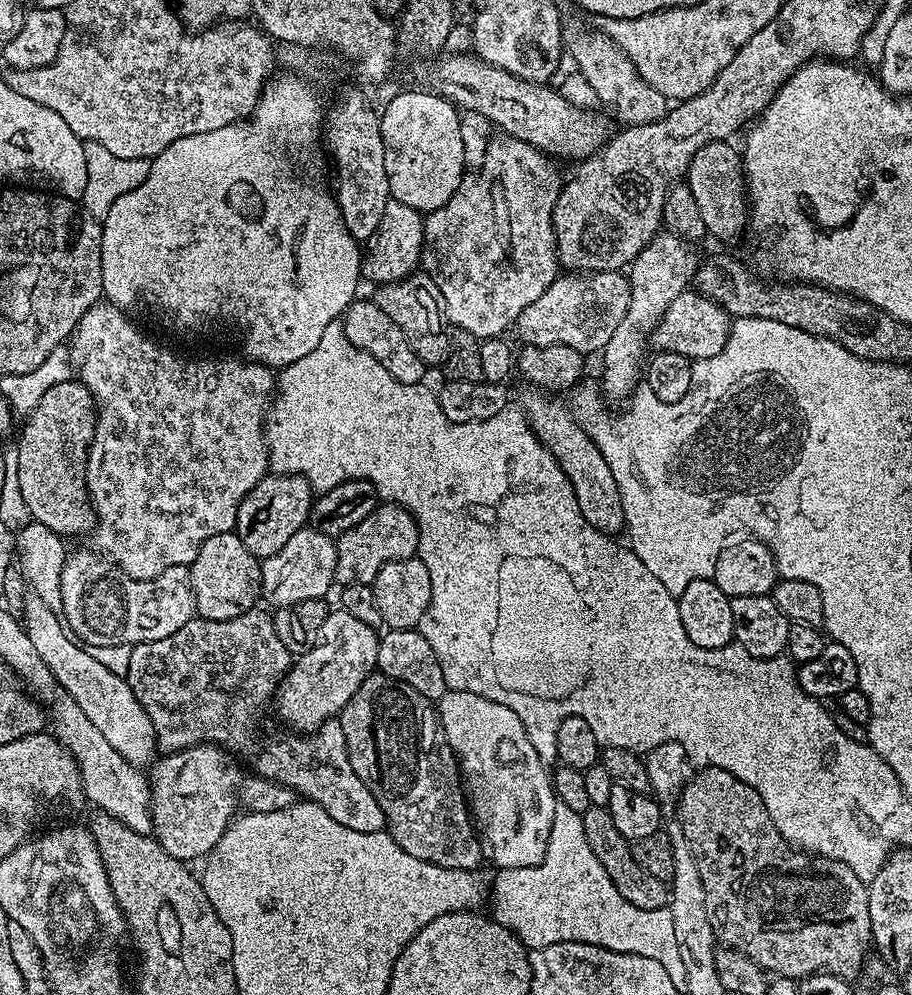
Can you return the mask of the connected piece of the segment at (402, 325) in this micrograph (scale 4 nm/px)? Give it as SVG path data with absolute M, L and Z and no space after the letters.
M413 274L402 280L393 280L391 284L382 284L375 289L374 299L383 312L398 325L398 330L406 334L414 354L422 358L425 366L443 365L448 353L446 317L442 307L440 293L436 291L436 282L431 275Z

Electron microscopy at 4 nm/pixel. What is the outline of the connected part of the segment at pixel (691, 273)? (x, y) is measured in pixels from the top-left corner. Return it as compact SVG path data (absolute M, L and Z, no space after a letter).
M661 231L627 269L628 285L632 291L630 306L626 310L626 318L622 318L618 330L614 330L610 342L606 342L602 350L602 357L604 356L602 392L609 401L612 399L624 402L631 397L638 384L636 379L639 376L641 379L642 376L642 365L646 360L644 351L649 351L653 329L666 312L666 306L670 306L670 302L674 302L678 294L689 291L698 267L698 259L696 260L695 254L688 248L691 248L689 241L675 236L670 231Z

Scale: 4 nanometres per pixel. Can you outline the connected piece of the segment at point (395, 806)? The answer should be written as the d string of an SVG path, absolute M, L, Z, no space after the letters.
M373 674L366 678L366 682L362 682L362 686L358 686L358 690L352 695L350 702L346 702L346 706L340 711L338 719L342 726L342 734L346 734L350 766L354 766L354 774L358 774L358 778L362 778L368 783L370 794L374 794L374 798L378 798L378 806L382 806L386 831L394 838L394 842L398 842L398 846L402 846L402 850L406 850L406 854L414 854L414 858L422 858L426 862L437 864L443 868L466 870L467 868L481 867L480 838L466 799L466 789L462 783L460 766L456 763L456 755L448 745L443 730L440 729L440 717L433 701L418 694L418 690L414 690L414 686L406 686L406 682L398 682L389 676Z

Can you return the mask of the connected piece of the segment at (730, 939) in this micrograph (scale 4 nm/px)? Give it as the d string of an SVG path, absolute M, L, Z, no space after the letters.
M709 766L699 769L688 781L680 795L678 823L690 850L694 854L694 862L698 862L698 874L702 874L702 886L706 890L706 918L710 918L710 926L714 930L717 941L723 947L733 948L742 954L746 954L746 958L758 962L758 966L763 968L765 972L776 976L803 978L812 976L815 972L828 972L832 976L853 978L852 976L859 974L860 967L863 966L868 952L870 956L872 927L870 926L868 885L858 878L858 874L854 874L854 870L850 870L850 866L825 856L813 856L807 850L799 852L798 849L791 848L788 845L787 838L784 837L787 835L774 826L774 818L770 818L770 810L766 810L766 802L762 802L758 790L746 786L746 782L734 778L734 774L730 774L721 768Z

